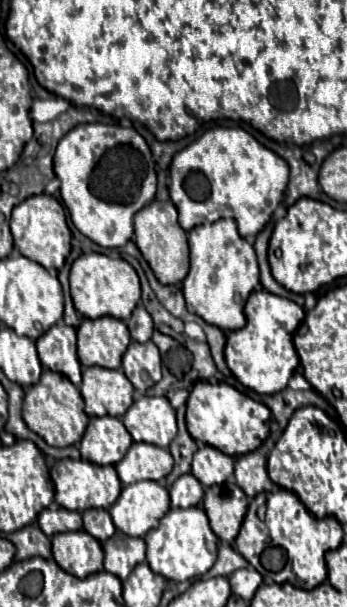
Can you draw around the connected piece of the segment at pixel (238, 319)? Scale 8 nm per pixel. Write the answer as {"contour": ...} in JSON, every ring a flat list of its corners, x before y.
{"contour":[[218,219,216,223,194,227,188,233,190,271,182,281,182,293,188,311,222,331,244,327,244,303,260,285,259,264,254,247,238,233,234,219]]}

